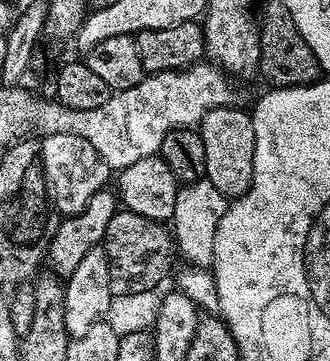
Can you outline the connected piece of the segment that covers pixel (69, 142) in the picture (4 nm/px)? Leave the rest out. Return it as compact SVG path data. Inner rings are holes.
M48 135L41 140L42 172L46 175L46 186L59 216L75 215L83 211L97 191L107 186L106 178L112 175L110 166L102 160L100 153L76 135Z

